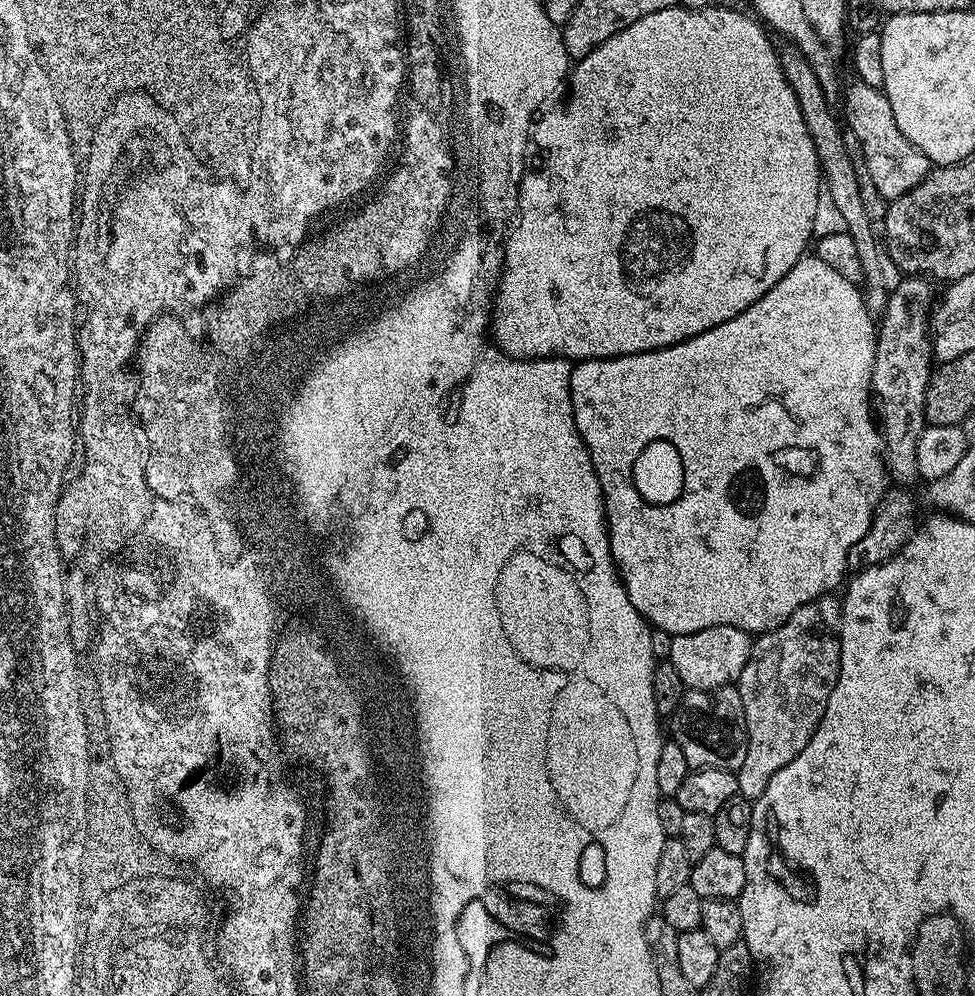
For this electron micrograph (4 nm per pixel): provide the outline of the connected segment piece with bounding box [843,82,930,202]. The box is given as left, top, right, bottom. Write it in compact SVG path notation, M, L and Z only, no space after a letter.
M852 82L844 92L844 116L851 139L853 136L860 143L860 152L864 155L863 171L870 182L874 182L882 198L889 202L896 200L902 194L914 190L914 186L918 186L928 176L930 165L926 154L922 154L922 150L918 150L918 146L914 146L914 142L910 142L902 130L898 130L898 122L894 122L894 110L883 90Z

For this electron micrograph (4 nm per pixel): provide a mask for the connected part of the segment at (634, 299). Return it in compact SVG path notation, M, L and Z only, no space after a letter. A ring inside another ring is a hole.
M683 6L658 10L654 14L646 14L646 18L638 18L638 22L630 22L630 26L626 26L626 30L618 30L618 34L614 34L614 38L606 38L606 42L602 42L602 46L590 50L590 54L586 54L581 60L575 61L570 72L570 79L566 84L568 97L565 98L564 105L561 108L552 108L548 113L545 111L535 121L530 133L530 144L534 152L536 148L536 168L529 167L520 180L518 215L515 217L504 242L504 267L500 269L500 279L494 289L494 303L490 308L490 336L496 347L502 349L506 355L519 360L562 356L565 360L579 362L581 360L601 360L602 358L649 352L677 344L683 340L689 340L714 326L722 326L722 322L730 322L730 318L742 314L742 310L754 306L754 302L758 302L758 298L762 298L762 294L770 291L809 251L814 240L812 234L814 209L818 207L818 194L822 187L818 154L814 150L810 130L806 130L806 122L802 118L798 98L794 94L790 82L786 80L786 74L780 65L778 48L772 45L771 38L764 33L764 30L766 31L765 25L759 19L753 18L747 11L745 11L746 13L740 11L736 8L685 8Z

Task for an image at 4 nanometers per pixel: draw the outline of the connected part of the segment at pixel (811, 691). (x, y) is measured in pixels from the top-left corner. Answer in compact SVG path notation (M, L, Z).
M835 595L820 596L814 602L806 602L806 606L798 606L798 610L794 610L794 614L790 614L790 618L781 628L776 628L772 632L759 633L753 639L752 653L738 681L742 706L746 710L748 745L746 746L746 758L742 761L742 766L735 771L737 793L750 801L755 802L760 797L762 790L766 790L766 786L770 786L770 778L774 778L774 774L778 774L778 770L782 770L782 766L794 762L794 758L798 758L798 754L802 754L802 750L806 750L806 742L810 742L810 738L826 710L826 702L830 702L834 682L838 682L838 674L840 673L840 606L841 601Z

